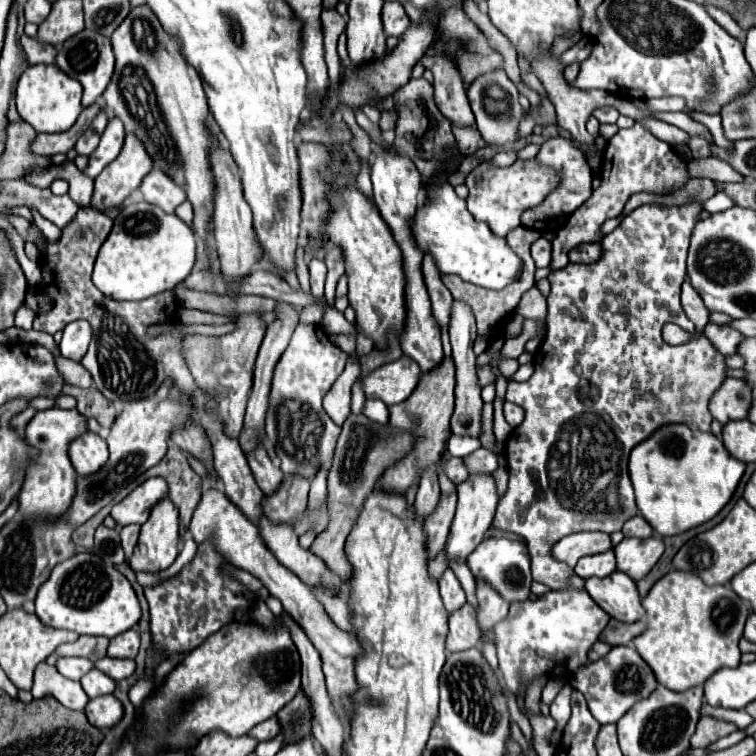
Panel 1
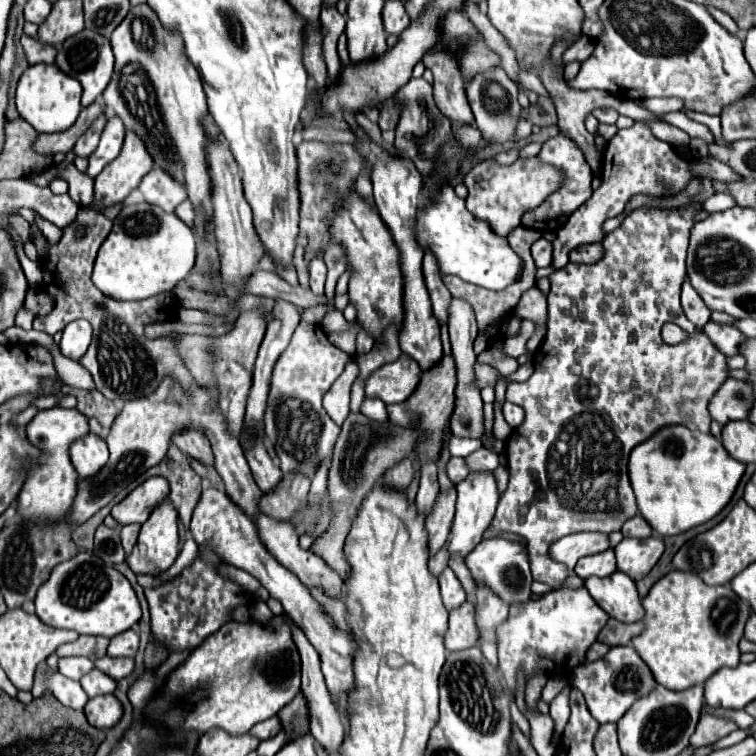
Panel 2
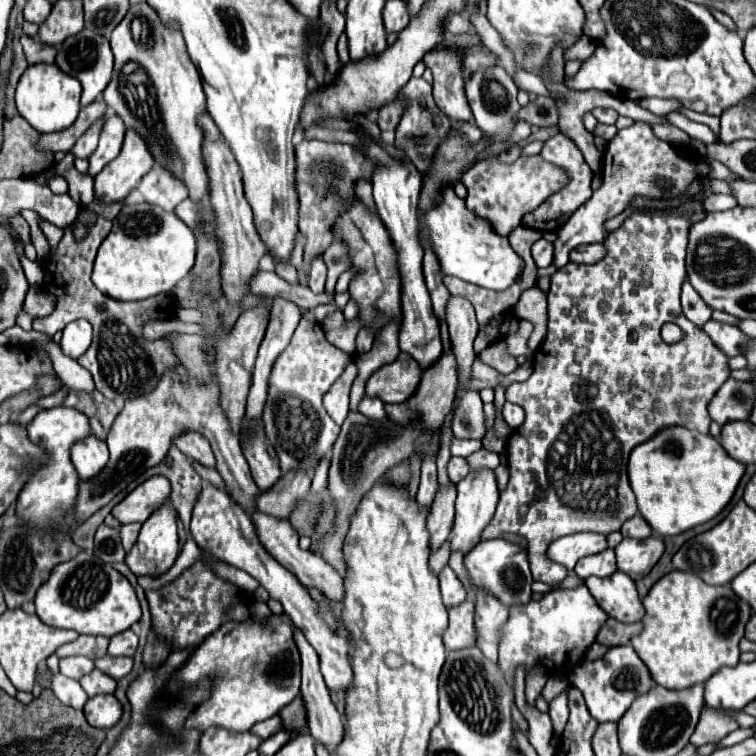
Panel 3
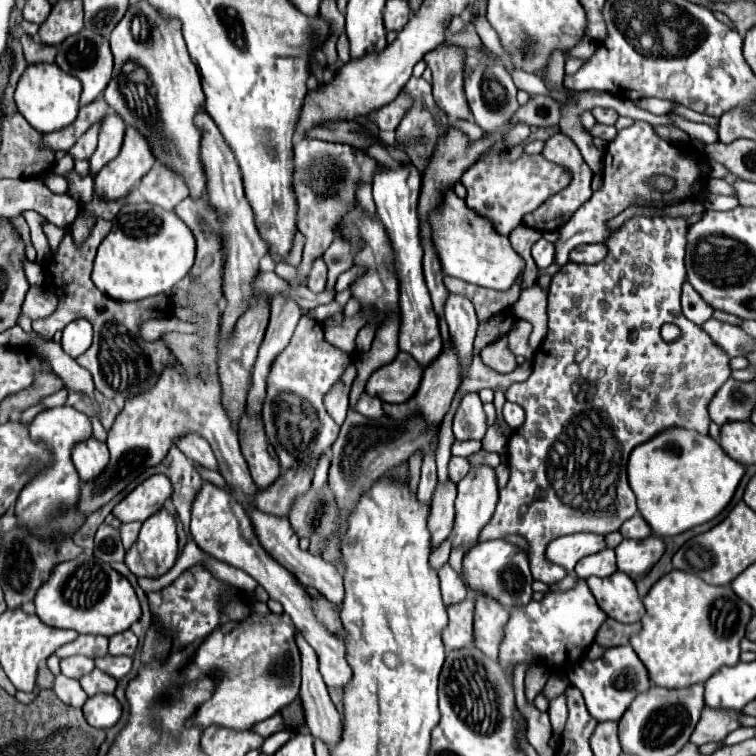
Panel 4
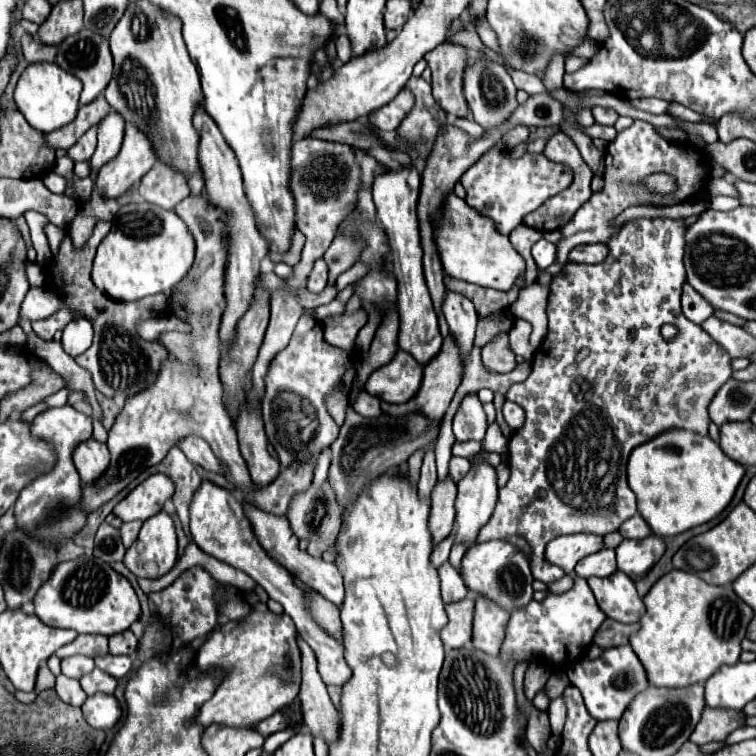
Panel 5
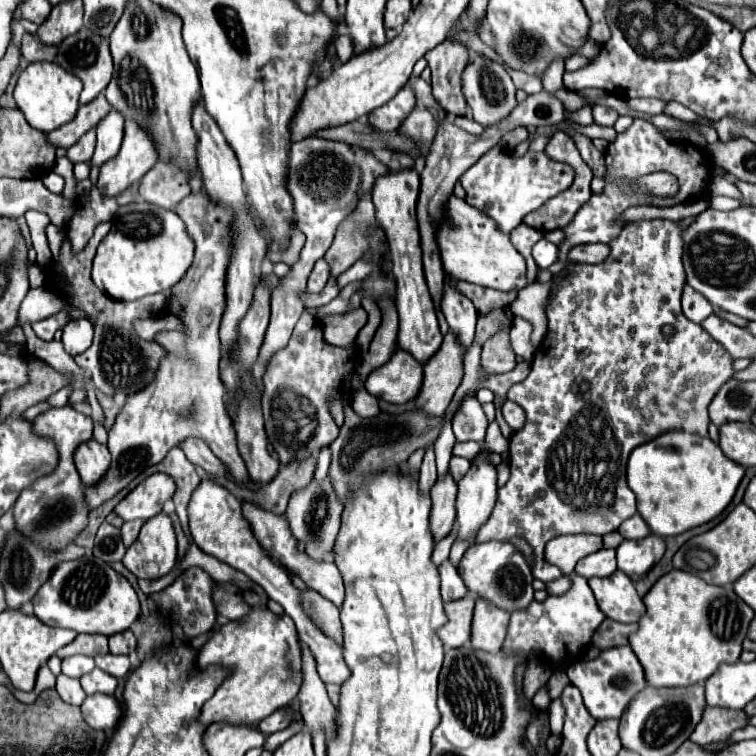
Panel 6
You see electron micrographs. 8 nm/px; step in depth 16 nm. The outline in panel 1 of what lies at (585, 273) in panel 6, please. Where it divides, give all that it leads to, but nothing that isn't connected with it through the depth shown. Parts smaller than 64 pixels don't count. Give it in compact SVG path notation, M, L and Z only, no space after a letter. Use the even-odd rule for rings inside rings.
M690 202L686 206L674 206L674 208L660 208L660 206L640 206L636 208L632 214L628 214L622 224L610 232L608 236L604 236L602 240L602 248L604 254L598 262L594 264L568 264L562 270L556 270L548 276L550 280L550 294L548 294L548 316L546 316L546 336L542 340L542 344L538 346L538 350L534 352L534 374L530 376L530 380L526 382L510 382L508 390L506 390L506 400L520 404L526 412L524 422L512 430L512 434L506 440L506 460L508 460L508 472L510 472L510 482L508 482L508 490L504 492L504 496L498 502L498 510L492 522L494 530L504 530L504 532L514 532L518 536L522 536L526 540L526 546L530 550L530 564L532 564L532 578L536 582L542 582L546 586L550 586L552 590L564 590L568 588L568 578L572 574L572 570L568 566L564 566L558 560L552 560L550 548L554 542L558 542L560 538L574 534L574 532L584 532L584 530L596 530L596 532L606 532L612 534L616 530L622 528L622 524L626 520L630 520L632 516L636 516L638 508L634 502L634 490L628 478L628 454L630 450L644 442L656 428L664 426L664 424L686 424L692 430L700 430L700 432L710 432L710 410L708 410L708 402L712 398L712 394L720 388L720 384L726 380L726 362L724 356L712 346L712 342L704 336L704 334L696 334L694 324L688 320L688 316L684 314L682 306L680 306L680 286L686 278L686 254L688 254L688 244L690 244L690 234L694 224L698 222L696 216L702 212L702 204L700 202ZM666 322L674 322L678 324L682 330L690 332L692 338L686 344L678 344L678 346L670 346L662 340L662 326Z

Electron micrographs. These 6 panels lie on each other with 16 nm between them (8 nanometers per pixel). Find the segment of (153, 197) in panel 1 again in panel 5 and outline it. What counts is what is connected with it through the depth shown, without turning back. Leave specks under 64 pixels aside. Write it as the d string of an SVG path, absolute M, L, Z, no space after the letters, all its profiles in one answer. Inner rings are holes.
M158 160L152 170L140 180L138 192L146 202L174 210L176 204L190 194L190 188L184 176L176 172L176 168L168 168L168 164L160 164Z

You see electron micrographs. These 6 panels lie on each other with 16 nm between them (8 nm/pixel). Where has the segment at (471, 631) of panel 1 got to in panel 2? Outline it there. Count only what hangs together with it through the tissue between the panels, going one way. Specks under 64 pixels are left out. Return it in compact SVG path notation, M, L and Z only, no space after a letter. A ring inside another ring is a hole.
M464 602L462 606L450 610L450 626L444 634L446 650L464 650L478 644L478 628L474 620L474 604Z

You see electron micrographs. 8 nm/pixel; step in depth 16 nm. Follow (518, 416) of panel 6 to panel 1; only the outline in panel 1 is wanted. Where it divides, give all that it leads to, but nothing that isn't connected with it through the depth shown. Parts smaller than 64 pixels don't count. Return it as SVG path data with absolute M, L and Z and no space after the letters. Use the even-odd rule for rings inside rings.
M506 402L506 404L504 404L504 418L506 418L506 422L508 422L512 428L516 428L516 426L524 420L524 410L522 410L520 406L516 406L516 404Z

